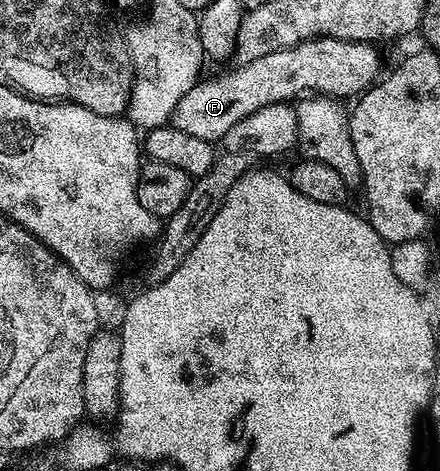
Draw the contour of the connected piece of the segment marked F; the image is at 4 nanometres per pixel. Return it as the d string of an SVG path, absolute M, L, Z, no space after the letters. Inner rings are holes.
M318 36L315 40L307 40L295 44L293 48L283 48L274 54L262 54L262 58L254 58L254 62L233 67L233 72L220 76L217 80L201 79L174 106L171 127L186 130L193 138L206 138L213 142L223 141L226 130L232 129L242 118L250 118L254 110L262 110L262 106L295 102L309 94L345 98L359 97L377 83L376 71L380 68L380 56L376 53L377 45L362 40L339 40L333 36Z

